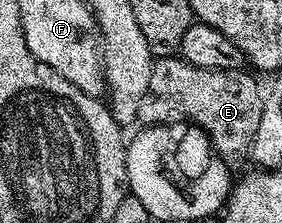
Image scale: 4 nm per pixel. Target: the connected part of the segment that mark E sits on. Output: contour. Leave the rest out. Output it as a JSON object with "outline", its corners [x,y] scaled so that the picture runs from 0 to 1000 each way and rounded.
{"outline":[[[642,251],[557,260],[539,300],[539,354],[525,354],[525,408],[511,408],[511,444],[496,444],[489,543],[507,565],[582,561],[610,543],[663,543],[706,561],[738,605],[745,650],[773,709],[809,749],[833,749],[876,717],[894,623],[908,623],[908,570],[922,570],[922,498],[933,422],[915,417],[915,363],[897,323],[872,327],[858,309],[727,309],[681,300],[681,283],[645,269]]]}

